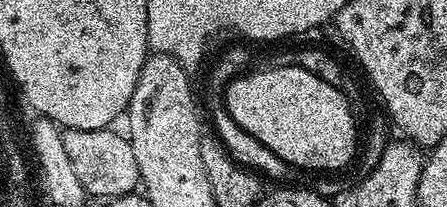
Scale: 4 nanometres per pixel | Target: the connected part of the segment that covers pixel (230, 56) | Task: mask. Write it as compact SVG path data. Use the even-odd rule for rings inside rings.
M239 45L229 48L220 59L214 63L207 79L207 93L205 95L214 127L212 130L214 134L220 138L221 142L224 143L225 149L245 168L255 170L263 174L266 178L269 176L277 180L277 183L283 183L286 182L283 180L289 178L291 173L293 173L292 168L285 160L279 159L269 147L265 147L263 143L259 143L249 132L243 130L243 127L240 127L239 123L236 123L235 119L231 117L229 108L227 108L225 103L225 92L228 89L229 83L232 82L234 78L242 76L246 72L247 67L249 67L245 65L251 64L252 61L253 55L250 49Z

